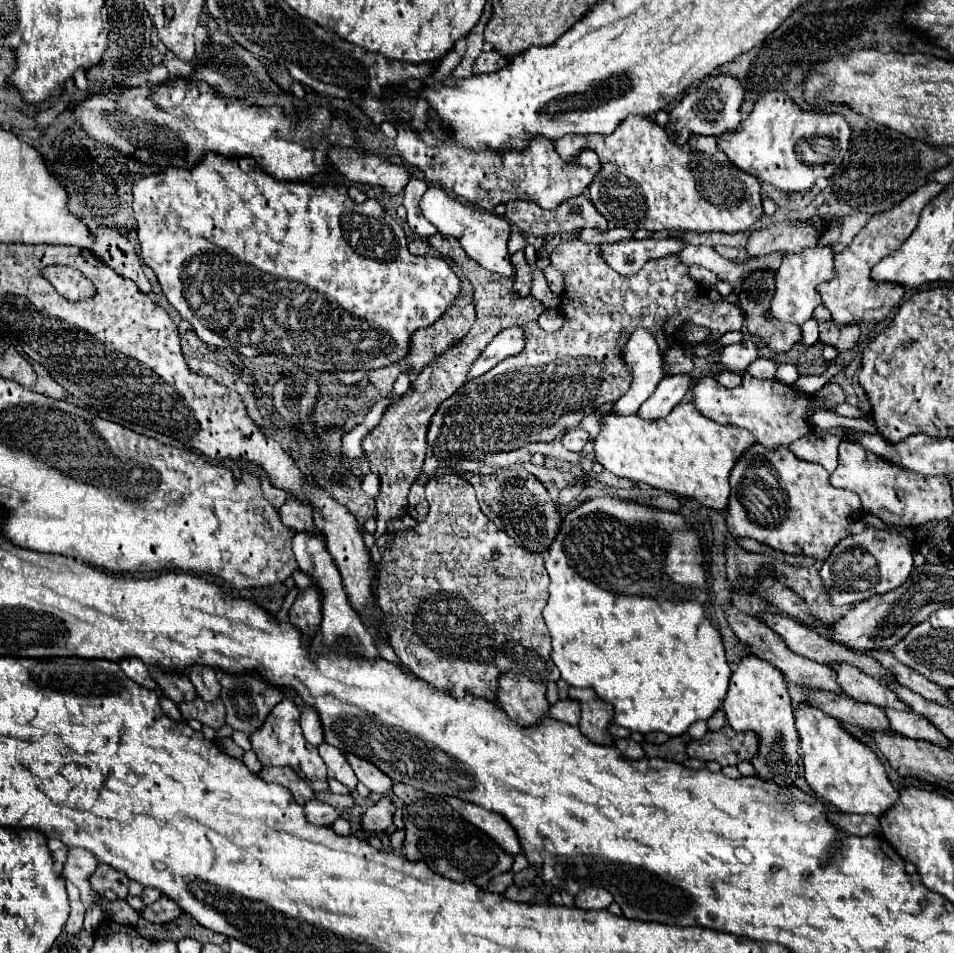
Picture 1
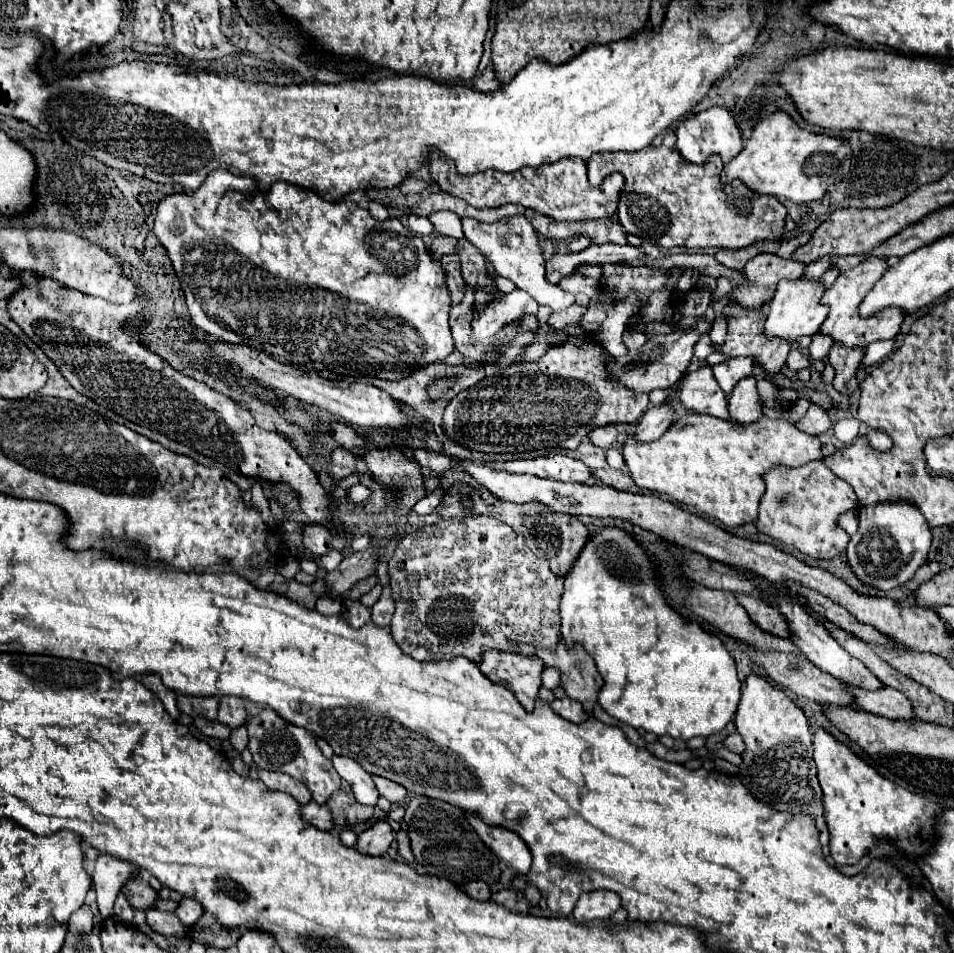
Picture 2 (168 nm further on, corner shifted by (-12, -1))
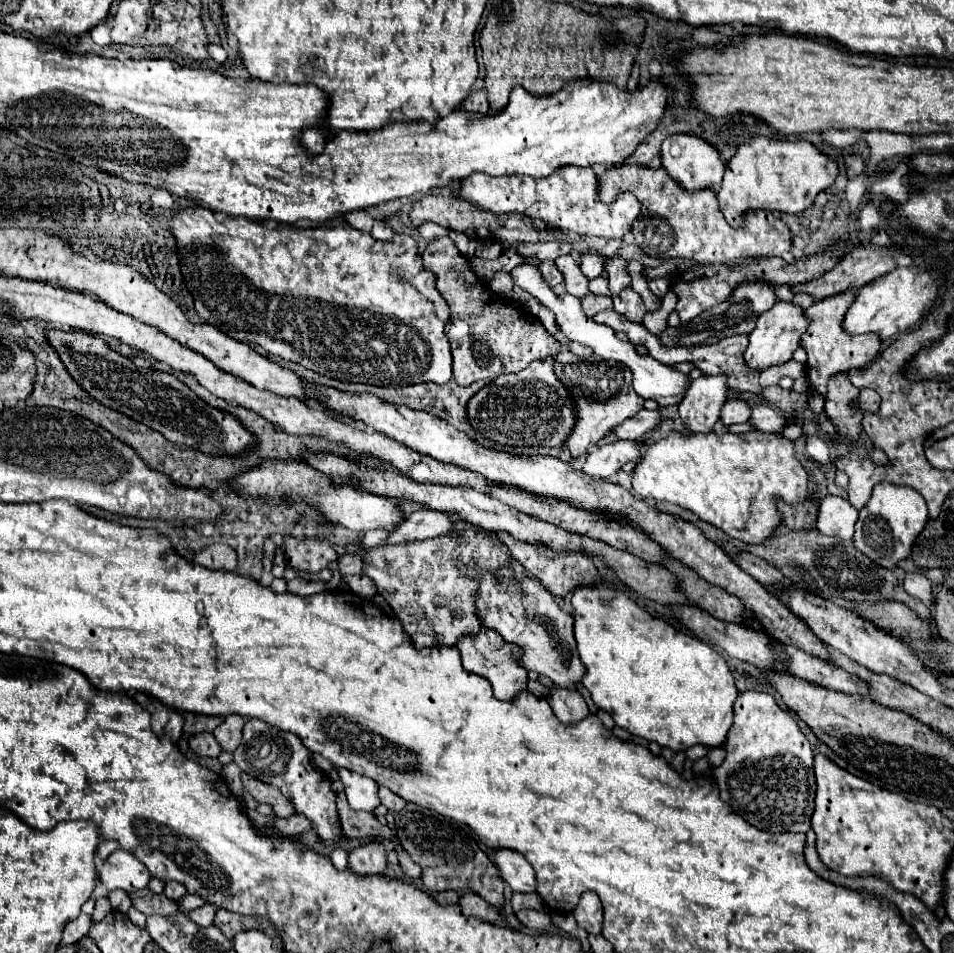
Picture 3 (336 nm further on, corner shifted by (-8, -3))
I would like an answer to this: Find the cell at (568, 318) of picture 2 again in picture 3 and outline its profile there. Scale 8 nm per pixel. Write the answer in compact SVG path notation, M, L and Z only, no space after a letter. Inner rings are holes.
M588 293L586 297L582 297L580 301L582 301L582 308L588 317L594 317L598 311L612 307L610 297L598 297L598 295L592 295L592 293Z

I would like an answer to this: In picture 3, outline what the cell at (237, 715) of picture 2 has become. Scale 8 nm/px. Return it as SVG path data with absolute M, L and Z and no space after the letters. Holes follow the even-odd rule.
M228 715L220 727L216 727L214 737L222 745L222 751L234 751L242 741L244 719L236 715Z

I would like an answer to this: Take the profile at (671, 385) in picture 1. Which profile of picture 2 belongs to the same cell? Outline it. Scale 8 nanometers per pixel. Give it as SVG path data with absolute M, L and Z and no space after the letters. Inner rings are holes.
M666 401L666 403L662 403L662 405L650 407L650 409L640 417L634 437L636 437L638 441L644 441L644 443L658 439L658 437L672 425L674 415L676 415L676 411L674 411L674 407L672 407L670 401Z

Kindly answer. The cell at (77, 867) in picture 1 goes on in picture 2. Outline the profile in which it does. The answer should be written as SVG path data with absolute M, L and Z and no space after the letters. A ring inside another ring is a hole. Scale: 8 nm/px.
M100 855L98 857L96 869L92 873L92 887L96 889L98 909L100 909L100 913L102 913L104 919L112 915L114 899L120 893L120 889L126 883L126 879L134 871L138 871L138 867L134 867L128 861L116 859L112 855Z

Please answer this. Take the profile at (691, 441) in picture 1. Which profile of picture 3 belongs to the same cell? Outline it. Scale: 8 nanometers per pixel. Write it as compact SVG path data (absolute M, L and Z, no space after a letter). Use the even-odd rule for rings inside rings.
M748 431L742 435L672 433L670 437L660 439L658 443L646 449L644 459L634 469L632 487L634 493L638 493L644 499L680 505L696 513L702 521L722 529L732 539L756 545L770 539L778 529L778 525L782 523L782 513L778 513L776 507L778 501L784 501L786 505L788 503L798 505L808 497L808 475L794 455L794 443L776 433L760 433L760 431Z

